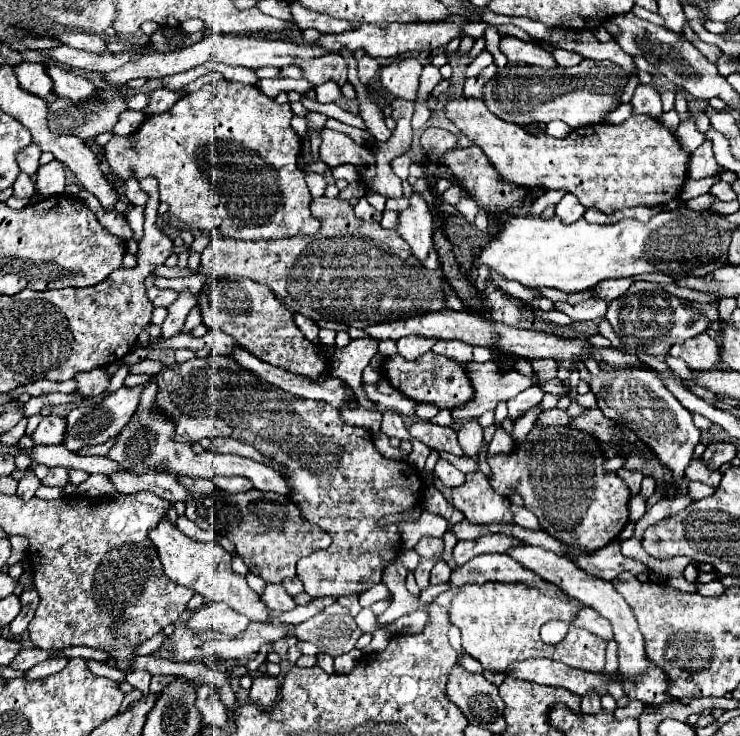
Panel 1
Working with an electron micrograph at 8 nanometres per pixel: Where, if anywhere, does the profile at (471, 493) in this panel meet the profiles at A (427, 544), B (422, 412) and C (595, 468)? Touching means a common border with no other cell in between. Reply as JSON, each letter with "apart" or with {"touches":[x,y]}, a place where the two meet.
{"A":"apart","B":"apart","C":{"touches":[495,491]}}

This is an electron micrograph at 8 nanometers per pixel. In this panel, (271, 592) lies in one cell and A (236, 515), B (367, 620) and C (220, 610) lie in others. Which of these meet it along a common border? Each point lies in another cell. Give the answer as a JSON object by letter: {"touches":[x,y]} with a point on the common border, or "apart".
{"A":{"touches":[274,583]},"B":"apart","C":"apart"}

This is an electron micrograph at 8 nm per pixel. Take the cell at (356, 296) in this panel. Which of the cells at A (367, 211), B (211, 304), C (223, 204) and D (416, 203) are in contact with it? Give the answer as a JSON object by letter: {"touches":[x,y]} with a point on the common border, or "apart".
{"A":{"touches":[364,219]},"B":{"touches":[259,283]},"C":{"touches":[278,238]},"D":{"touches":[408,245]}}

